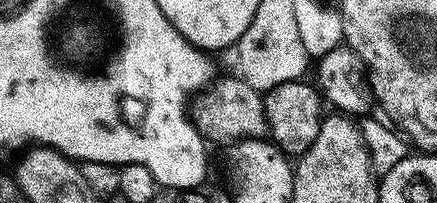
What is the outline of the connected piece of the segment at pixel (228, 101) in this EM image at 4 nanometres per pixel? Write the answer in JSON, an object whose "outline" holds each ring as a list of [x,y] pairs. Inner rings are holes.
{"outline":[[[238,74],[213,79],[191,101],[190,122],[209,145],[229,146],[239,140],[261,139],[268,130],[263,95]]]}

